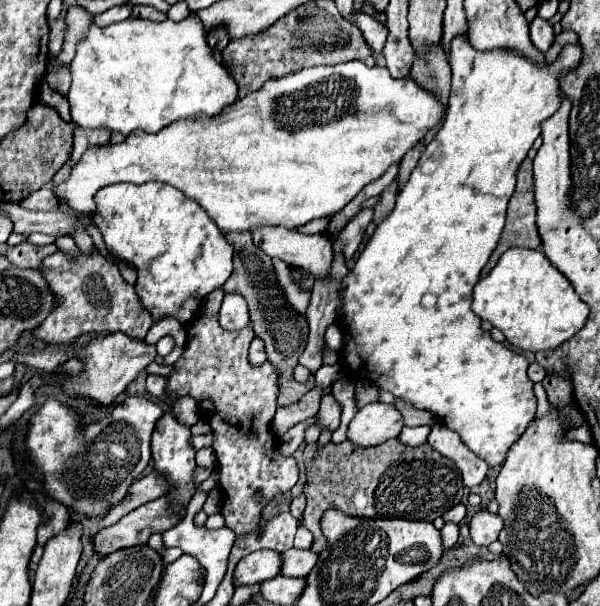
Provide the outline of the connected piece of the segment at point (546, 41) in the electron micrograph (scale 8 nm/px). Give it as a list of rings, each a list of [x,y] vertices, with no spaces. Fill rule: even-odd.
[[[535,18],[533,22],[531,22],[531,42],[533,42],[533,46],[539,50],[539,52],[547,52],[549,48],[551,48],[551,44],[553,44],[553,40],[555,40],[555,34],[553,34],[553,28],[551,28],[551,24],[547,22],[547,20],[543,20],[543,18]]]

